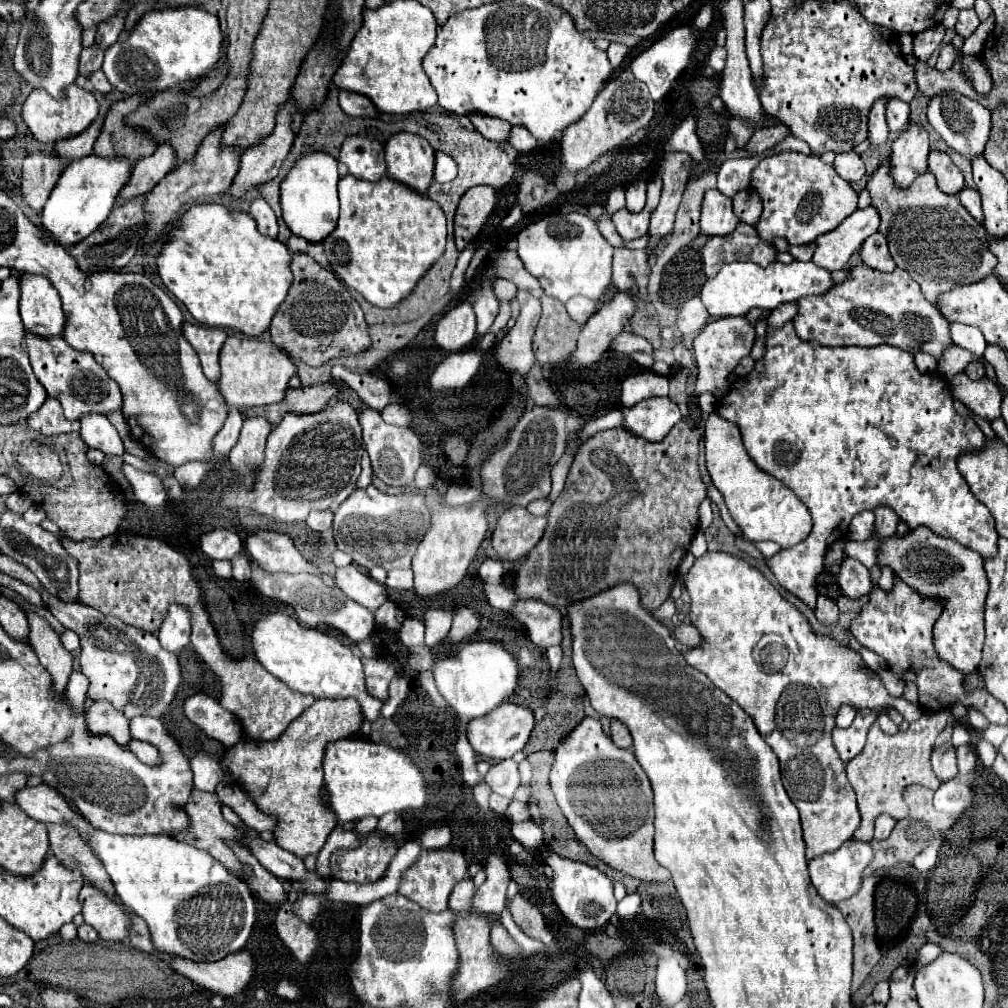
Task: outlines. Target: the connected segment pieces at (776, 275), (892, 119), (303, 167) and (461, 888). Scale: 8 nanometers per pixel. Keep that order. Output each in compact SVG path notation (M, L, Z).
M776 261L776 263L770 263L768 267L760 267L760 265L754 265L754 263L728 263L718 271L718 275L714 279L708 279L704 283L704 287L700 291L700 299L714 319L722 319L722 317L732 317L732 315L744 315L752 307L774 309L782 303L794 303L794 301L798 301L800 297L806 297L806 295L824 295L832 287L834 287L834 279L832 279L830 271L814 265L812 261L808 261L808 263L792 261L788 265Z
M890 99L886 105L886 121L892 133L900 133L908 127L910 121L910 107L900 99Z
M310 151L300 155L294 167L288 171L286 179L280 185L280 207L282 219L290 227L292 233L308 239L308 241L322 241L328 231L336 227L338 221L338 161L328 155L326 151Z
M464 879L460 883L456 883L456 887L452 889L450 893L450 899L448 899L448 907L454 909L454 911L460 911L464 907L468 907L472 895L474 895L474 883L470 879Z

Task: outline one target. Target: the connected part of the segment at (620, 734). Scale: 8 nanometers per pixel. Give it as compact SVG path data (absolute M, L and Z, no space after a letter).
M612 721L610 723L610 739L616 747L620 749L630 749L632 747L632 739L630 739L630 733L628 729L620 723L620 721Z

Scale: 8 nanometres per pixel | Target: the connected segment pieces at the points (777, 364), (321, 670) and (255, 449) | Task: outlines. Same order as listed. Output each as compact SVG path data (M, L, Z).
M790 323L788 327L780 327L780 329L776 329L776 331L768 331L768 335L766 335L766 353L764 353L764 357L762 357L760 361L756 361L756 365L754 365L754 369L748 373L748 377L738 379L734 385L736 385L736 387L732 387L730 393L728 393L724 399L720 399L720 403L718 403L718 407L716 407L718 415L722 415L724 419L728 419L728 421L732 421L732 423L736 423L736 425L740 427L740 431L742 431L742 441L744 441L744 447L746 447L750 459L752 459L762 471L766 471L768 475L776 477L776 479L782 481L786 487L790 487L790 489L798 495L798 499L808 507L808 511L810 511L810 515L812 515L814 527L812 527L810 535L808 535L800 545L794 545L794 547L790 547L790 549L782 549L780 553L776 553L773 557L766 559L766 562L770 565L770 569L772 569L772 573L776 575L778 583L780 583L786 591L790 591L790 593L794 593L796 597L800 597L811 609L815 610L816 606L818 596L816 579L818 579L818 575L820 575L822 569L824 569L824 567L822 567L824 551L826 551L834 541L838 541L840 537L846 535L848 525L850 525L850 521L852 521L854 515L858 515L858 513L862 513L862 511L874 511L874 509L880 507L880 505L886 505L886 507L890 507L892 511L896 511L898 519L900 519L910 531L916 529L916 527L928 527L928 529L934 531L936 535L950 537L950 539L954 539L956 543L960 543L960 545L964 545L964 547L968 547L968 549L972 549L972 551L976 551L976 553L980 553L984 559L996 557L996 553L998 553L998 545L996 545L996 543L998 543L998 531L996 531L996 527L994 527L994 519L992 519L988 507L984 507L984 503L980 503L980 501L972 495L972 491L970 491L966 479L960 475L960 471L958 471L958 467L956 467L958 457L960 457L962 453L978 453L978 451L982 451L982 449L986 447L986 437L984 437L982 429L976 425L974 419L964 419L964 417L960 417L960 415L954 411L954 399L952 399L952 393L950 393L950 387L948 387L946 379L944 379L940 373L936 373L936 371L930 373L930 375L928 375L928 373L920 373L918 367L916 367L916 363L914 363L914 355L912 355L912 353L908 353L908 351L904 351L904 349L900 349L900 347L892 347L892 345L876 345L876 347L866 347L866 349L862 347L862 349L860 349L860 347L824 347L824 345L820 345L820 343L804 343L804 341L796 335L796 331L794 331L794 327L792 327L792 323Z
M272 613L260 617L252 625L252 649L256 659L280 681L284 681L292 691L310 693L316 699L344 699L354 697L364 713L366 721L376 721L380 717L382 703L366 693L364 687L364 671L358 657L350 653L350 649L312 627L300 625L294 617L284 613Z
M246 417L240 431L238 443L232 447L228 459L236 471L244 473L244 483L252 483L252 471L264 459L266 437L272 431L272 425L264 417Z

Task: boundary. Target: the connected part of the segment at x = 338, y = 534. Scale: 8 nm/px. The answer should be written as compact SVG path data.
M374 485L356 489L334 515L334 539L340 551L352 555L360 567L380 565L384 569L408 569L416 547L428 529L430 511L422 495L386 495Z

